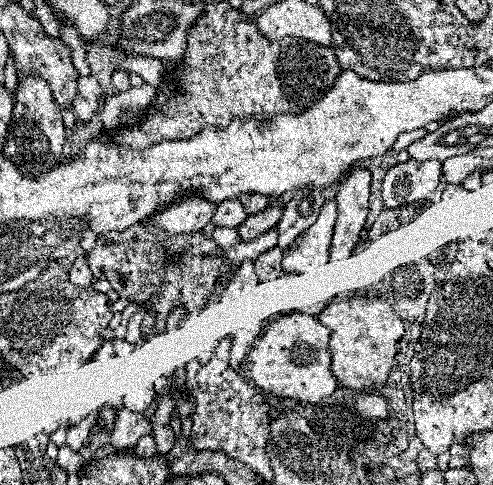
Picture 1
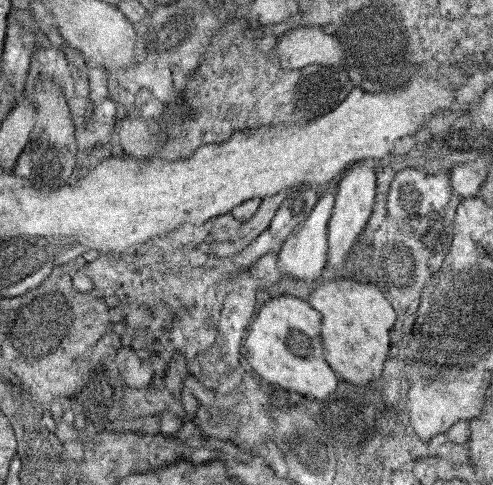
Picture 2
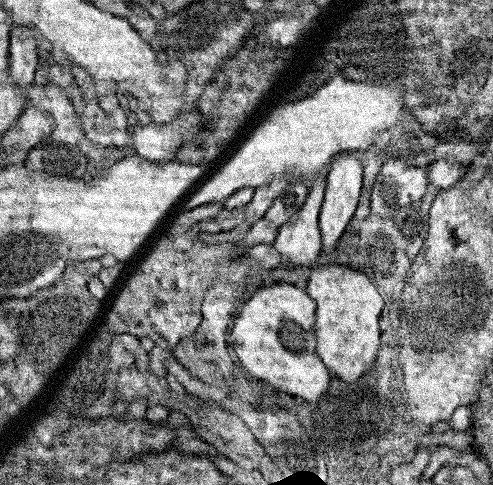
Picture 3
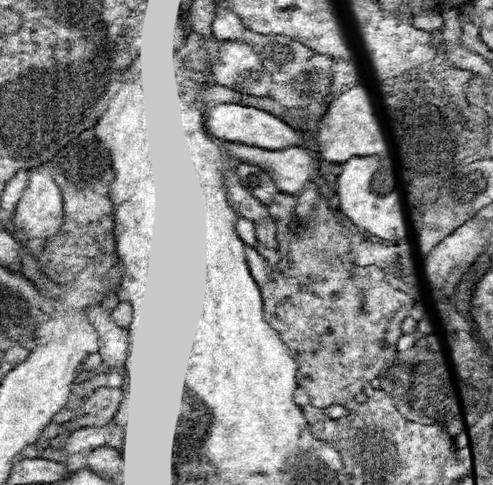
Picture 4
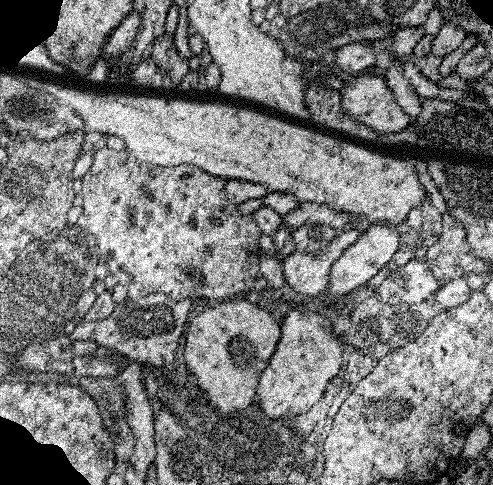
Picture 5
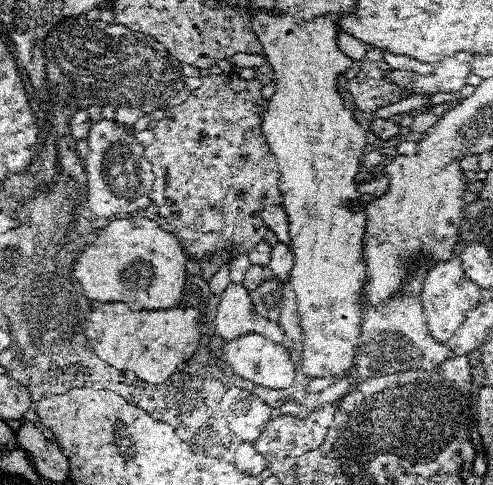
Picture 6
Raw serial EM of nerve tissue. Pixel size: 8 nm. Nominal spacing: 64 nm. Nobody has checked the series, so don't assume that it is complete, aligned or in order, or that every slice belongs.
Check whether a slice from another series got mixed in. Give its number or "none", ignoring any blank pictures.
none

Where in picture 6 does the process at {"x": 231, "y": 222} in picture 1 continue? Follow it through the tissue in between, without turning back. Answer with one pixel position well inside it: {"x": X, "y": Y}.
{"x": 260, "y": 255}

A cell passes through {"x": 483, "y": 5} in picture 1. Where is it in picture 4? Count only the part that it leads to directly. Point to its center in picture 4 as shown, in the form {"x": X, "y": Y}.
{"x": 7, "y": 22}

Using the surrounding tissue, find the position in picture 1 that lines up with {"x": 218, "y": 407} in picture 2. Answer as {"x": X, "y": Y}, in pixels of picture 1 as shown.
{"x": 213, "y": 418}

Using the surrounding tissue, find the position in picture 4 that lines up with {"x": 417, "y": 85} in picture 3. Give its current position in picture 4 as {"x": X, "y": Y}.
{"x": 105, "y": 57}

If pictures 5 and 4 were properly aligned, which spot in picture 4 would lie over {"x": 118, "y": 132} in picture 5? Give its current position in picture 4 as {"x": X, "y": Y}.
{"x": 288, "y": 398}

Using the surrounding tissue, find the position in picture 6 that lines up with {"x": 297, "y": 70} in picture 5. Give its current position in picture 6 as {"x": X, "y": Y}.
{"x": 448, "y": 217}

